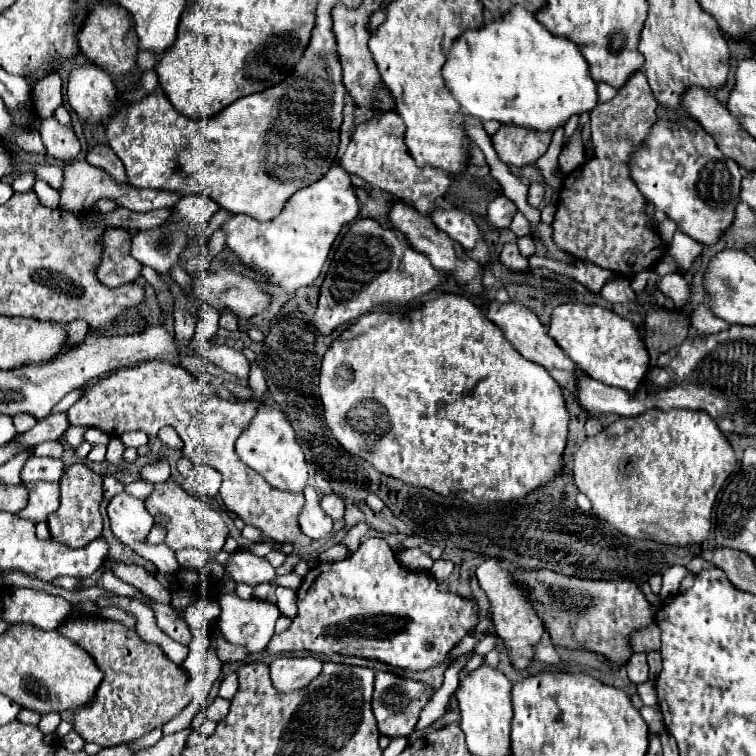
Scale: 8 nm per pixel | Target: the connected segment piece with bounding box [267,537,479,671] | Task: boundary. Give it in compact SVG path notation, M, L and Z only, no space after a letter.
M379 537L365 539L355 553L343 561L317 563L303 577L299 587L297 617L291 627L279 635L273 635L267 651L289 653L289 651L311 651L323 655L349 655L363 659L377 659L389 667L405 671L427 671L447 659L447 653L475 629L479 623L479 605L473 597L461 597L439 591L437 581L429 571L409 571L399 565L393 549Z

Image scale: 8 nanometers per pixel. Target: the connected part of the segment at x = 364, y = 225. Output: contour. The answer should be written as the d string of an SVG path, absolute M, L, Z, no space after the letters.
M359 219L349 225L347 235L339 241L333 253L329 271L321 285L313 325L321 335L329 335L337 327L357 319L359 315L371 313L385 303L409 303L411 299L437 287L443 277L443 273L431 269L431 263L423 257L423 253L415 253L415 249L399 241L393 229L385 229L373 219Z

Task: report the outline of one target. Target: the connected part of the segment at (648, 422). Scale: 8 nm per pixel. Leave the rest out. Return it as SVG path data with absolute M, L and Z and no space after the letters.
M647 411L639 417L621 417L595 437L587 437L575 453L573 479L579 493L587 495L593 513L635 539L653 539L667 545L695 545L707 539L711 511L725 479L735 469L735 453L715 421L703 411Z

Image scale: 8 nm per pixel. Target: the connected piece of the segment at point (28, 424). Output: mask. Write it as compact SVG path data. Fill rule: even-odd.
M24 413L17 414L13 417L13 425L15 425L17 433L25 433L37 425L37 417Z

